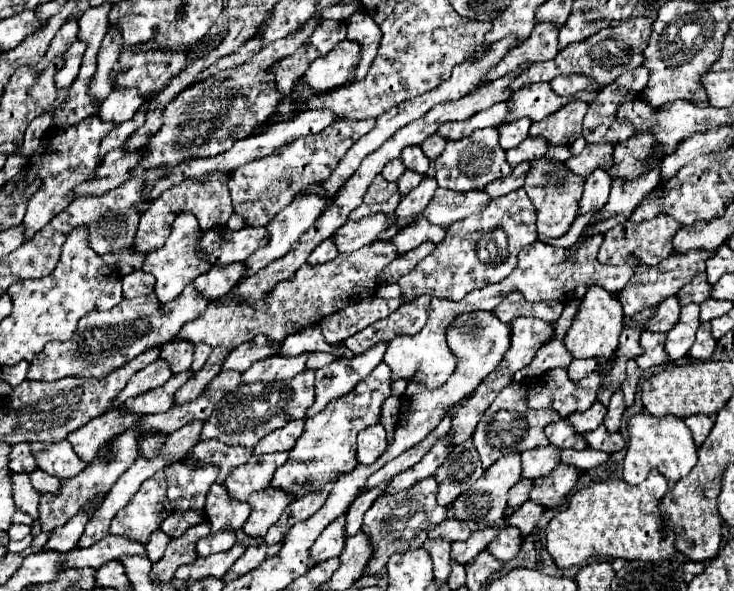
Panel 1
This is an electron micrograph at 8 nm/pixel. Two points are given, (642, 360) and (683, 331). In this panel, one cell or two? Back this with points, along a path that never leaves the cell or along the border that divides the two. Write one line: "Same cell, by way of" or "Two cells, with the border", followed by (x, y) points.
Two cells, with the border (666, 334), (664, 348), (667, 352), (667, 355), (669, 356), (669, 359), (671, 360)

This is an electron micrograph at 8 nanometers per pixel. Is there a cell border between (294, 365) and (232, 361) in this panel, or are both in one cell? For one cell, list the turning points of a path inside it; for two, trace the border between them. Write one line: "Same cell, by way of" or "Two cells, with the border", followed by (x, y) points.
Two cells, with the border (242, 374), (243, 371), (246, 371), (249, 367), (252, 367), (253, 363), (256, 363), (261, 359), (266, 359), (270, 356), (280, 354)

